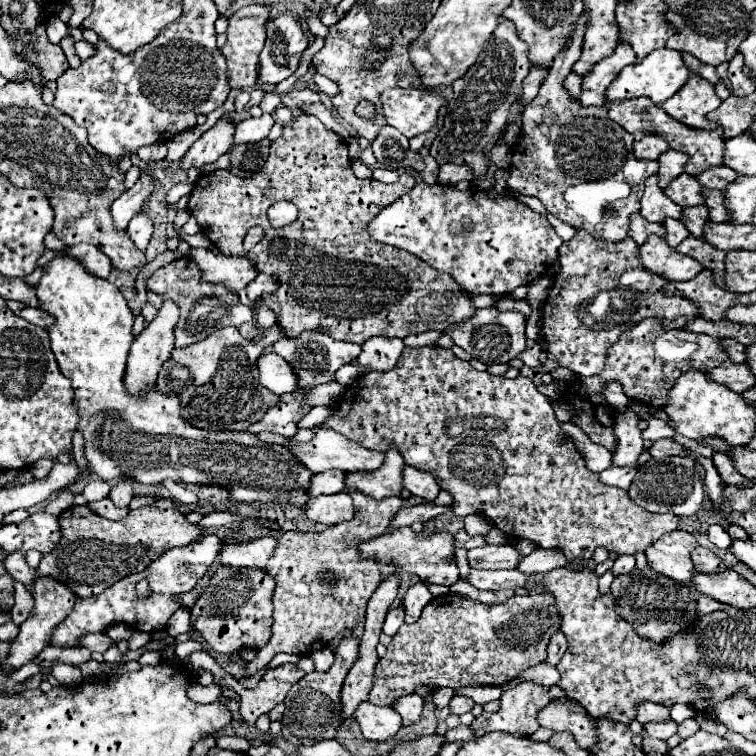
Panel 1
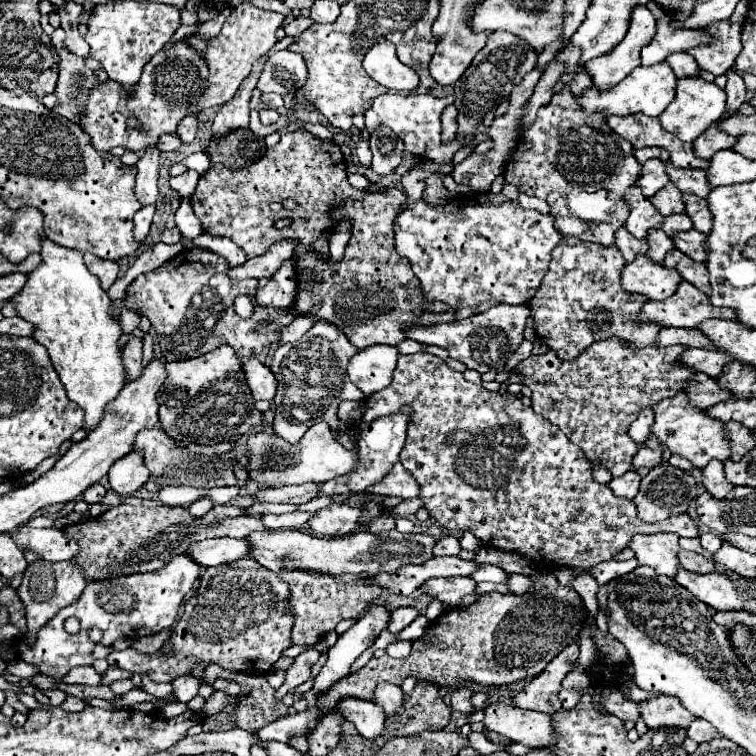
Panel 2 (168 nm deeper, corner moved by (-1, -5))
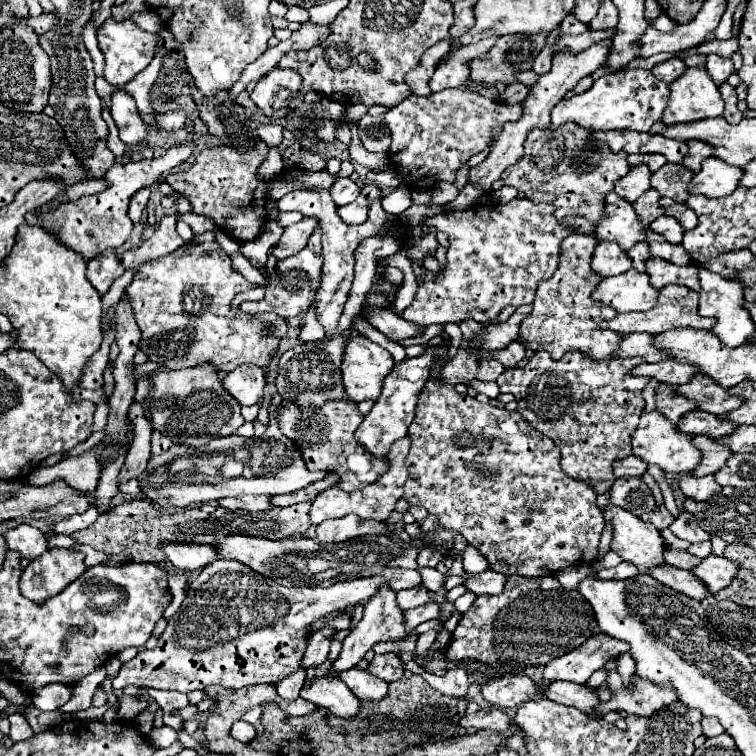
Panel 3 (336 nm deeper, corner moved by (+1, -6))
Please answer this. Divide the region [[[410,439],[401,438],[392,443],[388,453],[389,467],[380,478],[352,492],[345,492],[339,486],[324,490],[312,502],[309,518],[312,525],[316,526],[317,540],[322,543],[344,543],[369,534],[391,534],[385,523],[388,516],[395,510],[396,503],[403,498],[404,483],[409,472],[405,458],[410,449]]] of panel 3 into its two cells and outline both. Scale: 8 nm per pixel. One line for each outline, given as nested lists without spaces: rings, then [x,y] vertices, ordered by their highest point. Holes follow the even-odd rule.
[[[408,437],[401,438],[392,443],[388,453],[389,467],[385,474],[381,474],[380,478],[361,488],[352,492],[345,492],[340,489],[339,486],[328,488],[324,490],[315,500],[312,502],[311,510],[309,511],[310,522],[314,526],[318,526],[321,522],[332,518],[340,518],[346,516],[346,514],[356,514],[362,519],[372,519],[378,522],[385,522],[388,516],[395,510],[396,503],[403,498],[404,483],[408,479],[409,472],[407,469],[407,463],[405,458],[410,449],[410,439]]]
[[[356,514],[332,518],[316,526],[317,540],[322,543],[344,543],[369,534],[391,534],[387,523],[362,519]]]

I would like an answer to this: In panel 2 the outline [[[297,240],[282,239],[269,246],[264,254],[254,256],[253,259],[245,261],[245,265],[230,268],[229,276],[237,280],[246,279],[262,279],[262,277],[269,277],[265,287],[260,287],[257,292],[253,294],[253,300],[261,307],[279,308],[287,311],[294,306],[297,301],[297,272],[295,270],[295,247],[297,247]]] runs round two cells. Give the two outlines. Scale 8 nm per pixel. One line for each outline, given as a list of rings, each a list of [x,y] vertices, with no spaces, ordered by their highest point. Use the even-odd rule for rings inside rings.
[[[282,239],[269,246],[264,254],[245,261],[245,265],[230,268],[229,276],[237,280],[271,278],[287,259],[295,256],[297,240]]]
[[[295,257],[287,259],[274,273],[265,287],[253,294],[253,300],[261,307],[279,308],[287,311],[297,301],[297,272]]]

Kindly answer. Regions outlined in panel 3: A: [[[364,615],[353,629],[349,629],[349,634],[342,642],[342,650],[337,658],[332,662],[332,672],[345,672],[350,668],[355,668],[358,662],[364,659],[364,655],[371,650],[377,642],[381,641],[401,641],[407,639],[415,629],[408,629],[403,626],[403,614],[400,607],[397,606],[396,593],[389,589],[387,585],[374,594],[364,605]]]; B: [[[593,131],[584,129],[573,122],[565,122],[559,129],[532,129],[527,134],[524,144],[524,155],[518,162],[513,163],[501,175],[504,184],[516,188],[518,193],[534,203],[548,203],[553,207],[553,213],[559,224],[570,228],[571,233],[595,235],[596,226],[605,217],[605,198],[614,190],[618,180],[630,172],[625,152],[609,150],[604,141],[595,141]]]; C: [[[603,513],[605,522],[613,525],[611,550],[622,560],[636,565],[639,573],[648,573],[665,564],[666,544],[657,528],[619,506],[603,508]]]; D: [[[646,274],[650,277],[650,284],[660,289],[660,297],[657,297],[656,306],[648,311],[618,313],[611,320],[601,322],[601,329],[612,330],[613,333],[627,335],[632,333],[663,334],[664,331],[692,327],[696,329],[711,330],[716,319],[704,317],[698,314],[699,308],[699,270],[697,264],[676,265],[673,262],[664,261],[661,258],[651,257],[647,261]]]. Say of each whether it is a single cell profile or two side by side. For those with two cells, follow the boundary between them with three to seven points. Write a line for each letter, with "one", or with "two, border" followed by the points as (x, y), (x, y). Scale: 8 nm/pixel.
A: one
B: one
C: one
D: two, border (660, 289), (664, 285), (676, 283), (698, 293)

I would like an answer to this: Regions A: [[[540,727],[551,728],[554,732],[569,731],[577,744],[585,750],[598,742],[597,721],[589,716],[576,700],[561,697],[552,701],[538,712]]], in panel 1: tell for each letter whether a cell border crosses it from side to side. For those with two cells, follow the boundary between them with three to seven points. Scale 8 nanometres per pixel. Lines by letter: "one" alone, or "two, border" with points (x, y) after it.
A: one

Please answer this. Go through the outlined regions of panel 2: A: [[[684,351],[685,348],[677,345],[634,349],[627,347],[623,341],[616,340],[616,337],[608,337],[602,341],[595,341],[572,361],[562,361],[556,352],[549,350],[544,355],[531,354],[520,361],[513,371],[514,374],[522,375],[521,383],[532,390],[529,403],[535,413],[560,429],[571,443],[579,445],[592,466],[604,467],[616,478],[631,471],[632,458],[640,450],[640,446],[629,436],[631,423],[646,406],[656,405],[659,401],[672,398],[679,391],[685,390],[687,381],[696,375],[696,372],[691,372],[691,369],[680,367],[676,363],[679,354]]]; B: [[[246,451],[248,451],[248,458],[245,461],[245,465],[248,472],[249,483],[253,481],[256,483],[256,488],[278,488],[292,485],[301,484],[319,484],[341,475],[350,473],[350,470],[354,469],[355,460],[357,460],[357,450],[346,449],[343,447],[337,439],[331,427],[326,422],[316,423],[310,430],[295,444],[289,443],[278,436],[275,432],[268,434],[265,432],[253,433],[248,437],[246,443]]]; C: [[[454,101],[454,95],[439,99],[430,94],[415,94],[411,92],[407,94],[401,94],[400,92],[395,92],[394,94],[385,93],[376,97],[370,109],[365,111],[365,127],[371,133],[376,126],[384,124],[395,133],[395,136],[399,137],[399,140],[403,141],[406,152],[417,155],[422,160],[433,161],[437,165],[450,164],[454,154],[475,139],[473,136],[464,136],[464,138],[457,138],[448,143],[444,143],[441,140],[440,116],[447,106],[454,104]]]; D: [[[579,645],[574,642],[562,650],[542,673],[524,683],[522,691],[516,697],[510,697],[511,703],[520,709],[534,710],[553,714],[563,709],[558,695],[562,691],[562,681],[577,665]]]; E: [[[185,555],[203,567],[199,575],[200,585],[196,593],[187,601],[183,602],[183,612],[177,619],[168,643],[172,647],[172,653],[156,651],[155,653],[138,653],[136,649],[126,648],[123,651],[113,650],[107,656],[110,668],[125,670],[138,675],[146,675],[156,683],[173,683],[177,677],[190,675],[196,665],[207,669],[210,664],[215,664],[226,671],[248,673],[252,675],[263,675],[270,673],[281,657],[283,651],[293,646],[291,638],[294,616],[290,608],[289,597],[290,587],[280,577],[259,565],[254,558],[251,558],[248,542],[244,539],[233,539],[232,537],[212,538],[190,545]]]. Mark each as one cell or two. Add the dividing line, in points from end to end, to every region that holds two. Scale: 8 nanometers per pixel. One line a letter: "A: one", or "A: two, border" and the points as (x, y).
A: one
B: one
C: one
D: one
E: two, border (249, 556), (243, 556), (229, 563), (203, 568)

